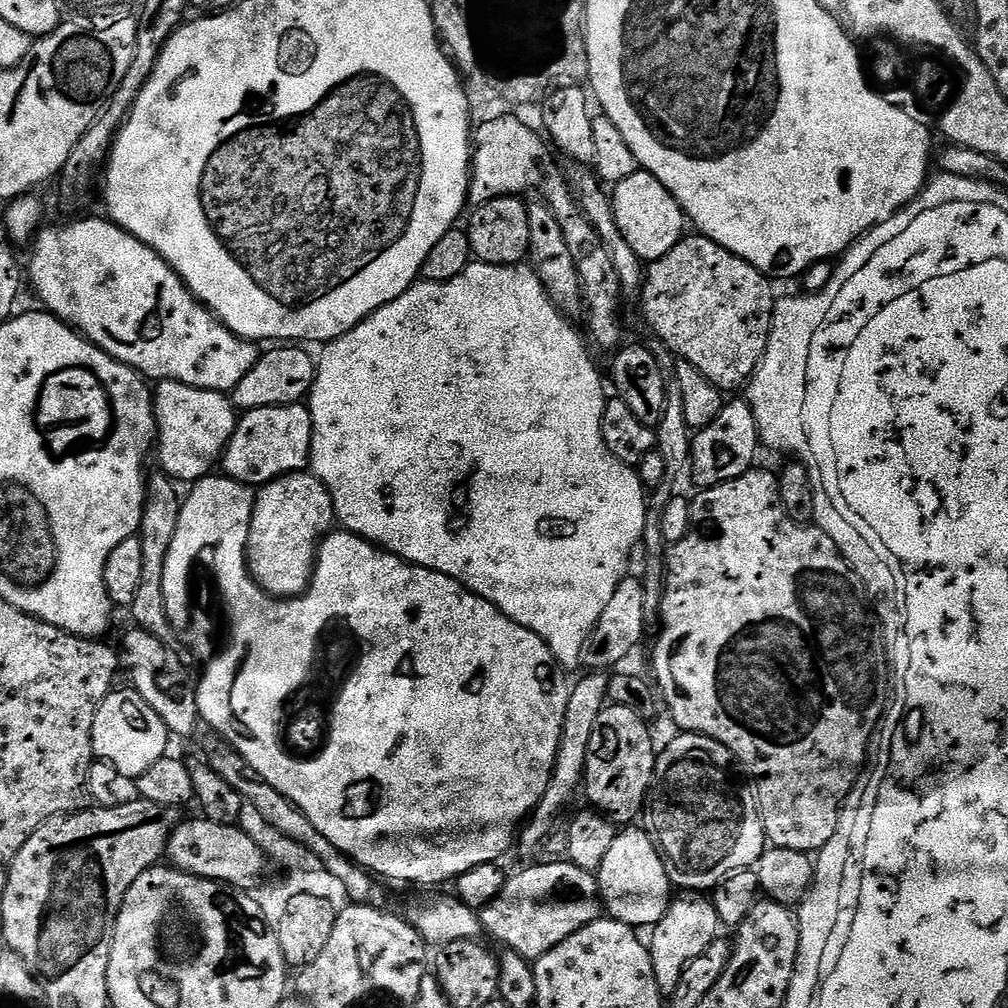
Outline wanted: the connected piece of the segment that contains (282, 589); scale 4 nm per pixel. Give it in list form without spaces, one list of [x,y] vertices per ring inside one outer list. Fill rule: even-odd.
[[[309,471],[292,472],[263,485],[255,495],[245,548],[246,563],[257,585],[275,599],[292,599],[307,591],[315,571],[319,542],[335,525],[333,502],[325,484]]]

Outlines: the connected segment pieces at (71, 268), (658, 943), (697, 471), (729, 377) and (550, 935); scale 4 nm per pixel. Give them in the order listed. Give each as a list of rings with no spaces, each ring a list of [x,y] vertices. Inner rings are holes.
[[[76,218],[73,224],[64,224],[61,228],[41,227],[31,241],[32,261],[26,264],[26,276],[32,279],[32,288],[36,291],[36,296],[41,300],[43,307],[51,312],[53,316],[57,316],[72,325],[73,328],[79,330],[87,339],[91,340],[96,347],[101,348],[106,354],[110,354],[114,359],[121,360],[124,364],[129,364],[135,368],[141,376],[151,378],[153,381],[161,380],[180,380],[184,384],[189,384],[195,388],[202,390],[214,390],[225,394],[231,393],[233,388],[238,386],[238,382],[242,382],[242,378],[251,368],[256,365],[256,361],[260,359],[262,352],[253,341],[244,340],[241,336],[236,336],[228,327],[220,323],[195,296],[189,288],[184,285],[184,280],[176,271],[165,262],[165,260],[156,253],[150,246],[146,246],[138,238],[134,238],[126,230],[122,230],[118,225],[112,223],[107,218],[101,220],[84,220],[88,218]]]
[[[680,894],[669,903],[666,914],[651,929],[650,951],[654,978],[658,982],[661,993],[670,994],[678,986],[678,978],[682,978],[682,970],[710,946],[718,938],[716,931],[722,925],[718,918],[718,910],[714,910],[711,899],[704,894]],[[677,899],[677,900],[676,900]]]
[[[729,399],[724,405],[724,409],[710,422],[710,426],[699,429],[692,438],[692,454],[690,457],[690,468],[692,464],[692,480],[697,485],[697,489],[713,488],[722,482],[730,482],[742,474],[746,474],[753,467],[756,460],[756,448],[761,447],[760,431],[756,429],[756,419],[752,413],[752,408],[748,405],[747,399]]]
[[[688,234],[676,243],[670,254],[647,265],[646,279],[638,296],[640,312],[649,330],[656,335],[655,339],[673,357],[690,362],[690,366],[697,368],[718,389],[743,389],[766,354],[777,302],[777,297],[772,296],[772,284],[773,281],[750,266],[750,262],[718,246],[718,242],[708,236]]]
[[[567,862],[532,864],[504,881],[504,888],[486,907],[479,909],[480,927],[507,951],[535,962],[570,934],[590,926],[602,916],[600,886],[593,873]]]

